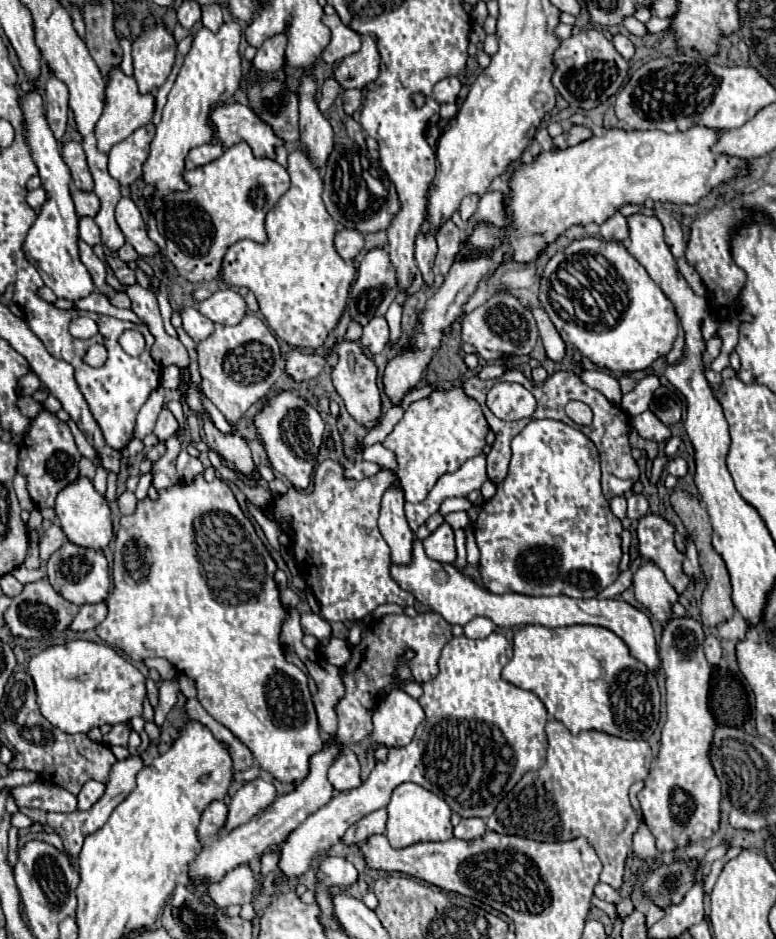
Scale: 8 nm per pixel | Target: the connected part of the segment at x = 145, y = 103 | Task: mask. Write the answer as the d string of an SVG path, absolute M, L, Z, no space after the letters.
M114 66L108 70L106 74L106 92L104 92L104 112L100 116L100 120L94 126L94 136L98 140L98 150L108 154L110 148L118 142L122 142L124 138L128 138L134 130L138 130L140 126L146 126L148 122L152 122L154 116L154 108L156 108L156 98L152 92L142 94L138 90L136 78L134 76L126 76L120 66Z

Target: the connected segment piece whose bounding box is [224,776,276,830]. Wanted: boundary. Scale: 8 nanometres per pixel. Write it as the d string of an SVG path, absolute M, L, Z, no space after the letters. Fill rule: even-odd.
M258 776L256 780L246 782L230 800L228 804L228 820L224 830L234 830L234 826L240 826L242 822L248 822L258 814L258 810L264 810L274 802L276 798L276 786L264 776Z

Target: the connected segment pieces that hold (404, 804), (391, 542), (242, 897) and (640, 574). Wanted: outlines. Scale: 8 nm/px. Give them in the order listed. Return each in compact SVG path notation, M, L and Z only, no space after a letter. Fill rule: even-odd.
M404 782L392 792L392 800L388 804L388 822L386 822L386 838L390 840L392 848L406 848L418 842L442 842L452 838L452 824L450 824L450 806L436 794L428 792L426 788Z
M392 488L384 494L378 528L392 550L392 562L410 564L414 532L410 530L406 516L404 516L404 492L402 490Z
M238 866L226 874L222 882L216 882L214 886L208 886L208 896L212 902L220 908L228 908L232 904L246 904L252 902L252 890L254 890L254 874L250 866Z
M642 560L634 570L632 586L638 602L642 602L662 624L666 624L666 618L670 618L670 608L678 600L678 594L666 580L664 572L654 562Z

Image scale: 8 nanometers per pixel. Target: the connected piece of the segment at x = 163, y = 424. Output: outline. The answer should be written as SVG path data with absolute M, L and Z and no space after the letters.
M162 408L162 412L158 414L158 422L154 428L154 434L158 436L160 442L164 442L166 438L170 438L170 434L176 434L178 430L178 422L174 418L174 414L168 408Z

